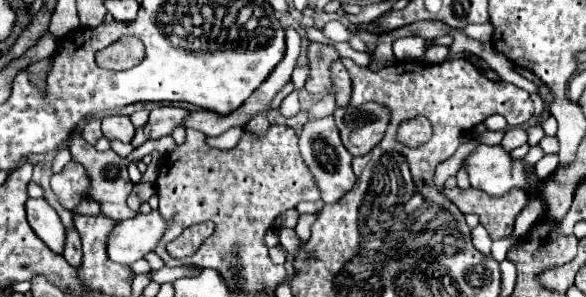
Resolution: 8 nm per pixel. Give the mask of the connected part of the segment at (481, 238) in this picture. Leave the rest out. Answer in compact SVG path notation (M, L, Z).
M477 225L473 231L471 231L471 237L473 237L473 245L483 253L483 255L491 255L491 237L487 233L487 229L483 225Z

